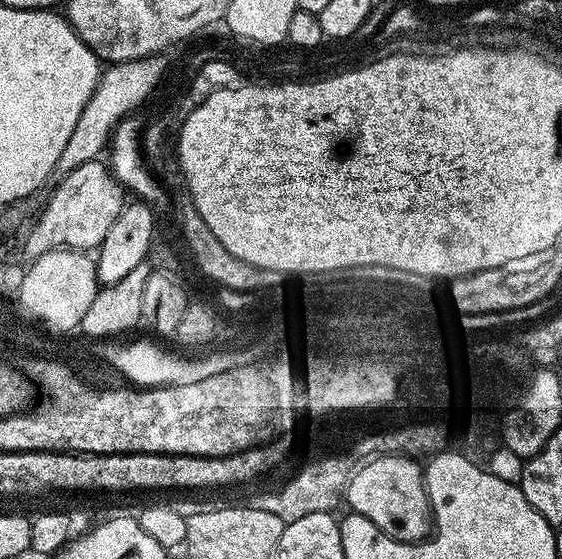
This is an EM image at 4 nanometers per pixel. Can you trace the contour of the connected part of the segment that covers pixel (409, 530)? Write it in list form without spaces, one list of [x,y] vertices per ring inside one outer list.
[[[382,455],[377,461],[371,461],[357,471],[349,481],[345,503],[354,514],[365,517],[377,525],[391,539],[398,543],[418,543],[428,538],[433,527],[431,502],[427,500],[427,490],[423,484],[424,468],[415,464],[416,460],[409,455]]]

